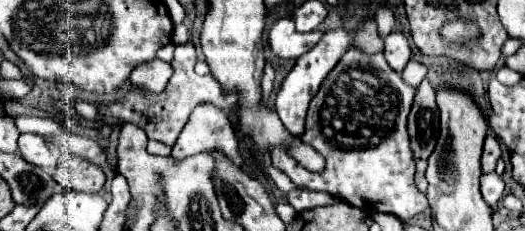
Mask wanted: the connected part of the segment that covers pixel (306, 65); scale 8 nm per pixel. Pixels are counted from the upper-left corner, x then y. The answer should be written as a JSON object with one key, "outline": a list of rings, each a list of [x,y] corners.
{"outline":[[[333,29],[333,31],[325,33],[325,37],[309,53],[301,55],[297,59],[295,67],[283,79],[281,89],[277,93],[277,99],[275,99],[275,107],[277,107],[277,113],[279,113],[281,121],[283,121],[283,125],[287,127],[287,131],[291,135],[295,135],[295,137],[303,135],[303,131],[305,131],[305,115],[307,115],[309,101],[317,95],[319,85],[323,83],[327,73],[335,67],[335,63],[341,59],[343,51],[347,51],[349,43],[351,43],[351,31],[347,31],[347,29]]]}

